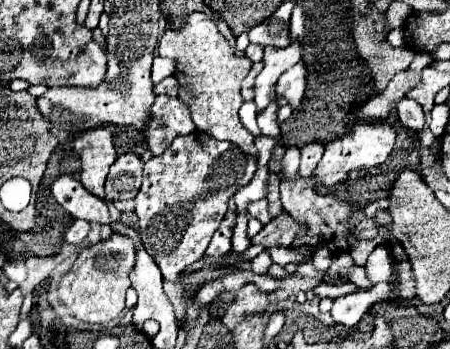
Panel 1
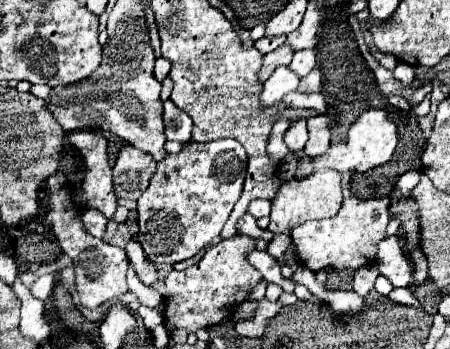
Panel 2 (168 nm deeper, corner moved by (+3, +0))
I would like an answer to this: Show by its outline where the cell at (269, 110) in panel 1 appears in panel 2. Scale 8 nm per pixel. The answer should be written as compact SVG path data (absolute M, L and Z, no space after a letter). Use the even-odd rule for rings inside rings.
M278 67L262 85L262 93L260 93L260 105L262 107L272 107L278 101L282 101L282 97L290 91L294 91L298 87L300 79L296 77L296 73L292 73L288 67Z

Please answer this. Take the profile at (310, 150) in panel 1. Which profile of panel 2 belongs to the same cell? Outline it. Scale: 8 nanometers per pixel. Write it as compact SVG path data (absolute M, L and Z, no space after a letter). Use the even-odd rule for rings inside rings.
M316 115L308 119L308 143L304 147L304 153L310 157L324 155L330 147L330 129L328 129L328 117Z

